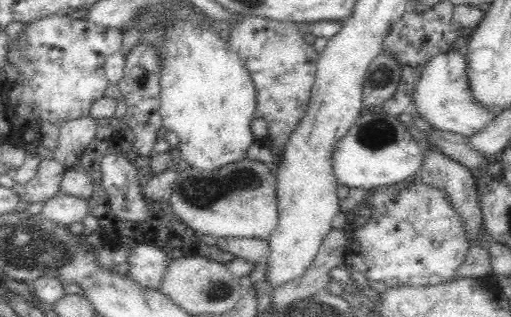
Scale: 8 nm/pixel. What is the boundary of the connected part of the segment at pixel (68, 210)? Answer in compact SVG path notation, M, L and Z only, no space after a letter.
M59 191L49 198L42 207L41 216L55 220L56 224L69 226L73 222L82 222L86 215L91 214L88 198L78 198Z

